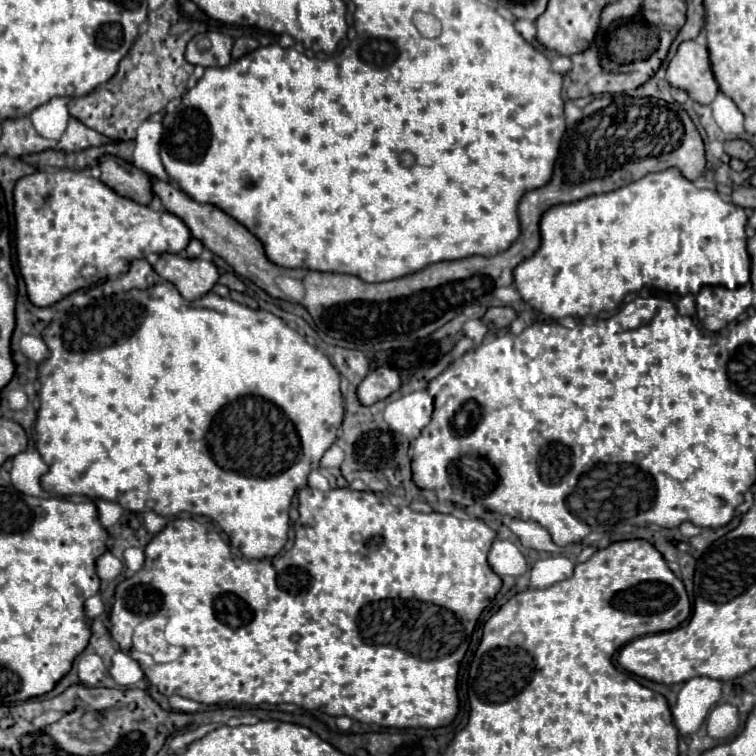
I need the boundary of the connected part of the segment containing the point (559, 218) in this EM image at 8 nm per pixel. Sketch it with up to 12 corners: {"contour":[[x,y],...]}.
{"contour":[[666,169],[548,209],[552,319],[750,281],[742,207]]}

